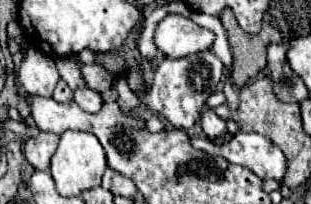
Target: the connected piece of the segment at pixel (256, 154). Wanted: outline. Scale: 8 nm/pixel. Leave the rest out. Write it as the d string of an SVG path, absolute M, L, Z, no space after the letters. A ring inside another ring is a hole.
M235 134L227 144L216 145L210 140L191 136L191 145L198 150L203 150L211 156L223 156L233 164L241 164L257 174L261 180L277 180L281 182L287 172L287 158L283 156L281 148L275 146L261 134Z

